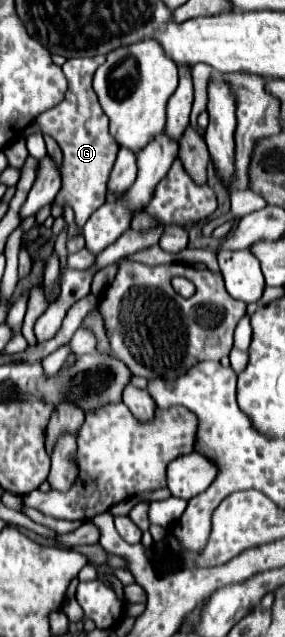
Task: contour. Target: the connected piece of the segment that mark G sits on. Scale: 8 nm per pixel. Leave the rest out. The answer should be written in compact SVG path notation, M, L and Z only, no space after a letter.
M93 56L93 58L69 58L63 64L63 72L69 82L69 90L65 94L65 100L57 104L55 108L43 112L37 118L37 124L41 126L41 132L53 136L63 152L61 172L63 172L63 186L59 194L55 196L55 202L59 206L71 206L75 212L77 226L85 226L89 216L105 204L107 194L107 180L109 172L113 168L115 156L117 156L117 144L107 132L107 118L105 112L99 106L99 100L93 92L91 80L95 70L103 64L105 56Z

